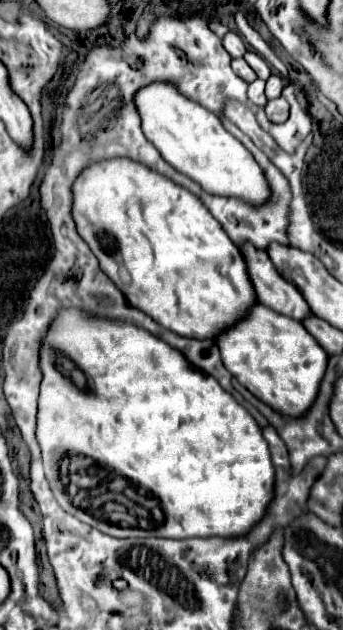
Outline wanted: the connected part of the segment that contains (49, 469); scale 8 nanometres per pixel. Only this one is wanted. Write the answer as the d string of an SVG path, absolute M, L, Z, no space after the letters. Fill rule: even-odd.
M63 309L59 311L57 319L53 321L43 349L41 349L41 369L43 369L43 381L41 381L41 395L39 395L39 413L37 413L37 441L43 451L43 465L45 475L51 483L51 489L55 493L55 499L63 509L69 509L77 519L83 523L111 535L111 537L165 537L165 539L189 539L189 537L241 537L241 533L249 533L261 517L265 517L265 509L269 509L269 501L273 497L273 461L269 461L269 445L265 445L265 437L261 433L261 427L251 417L251 413L241 407L231 393L227 393L213 377L201 373L199 369L193 369L185 357L151 335L145 329L139 329L137 325L123 323L123 321L111 321L111 319L97 319L89 317L87 313L81 313L79 309ZM57 357L65 357L73 363L75 369L79 369L85 379L87 387L79 389L69 373L65 373L57 361Z

